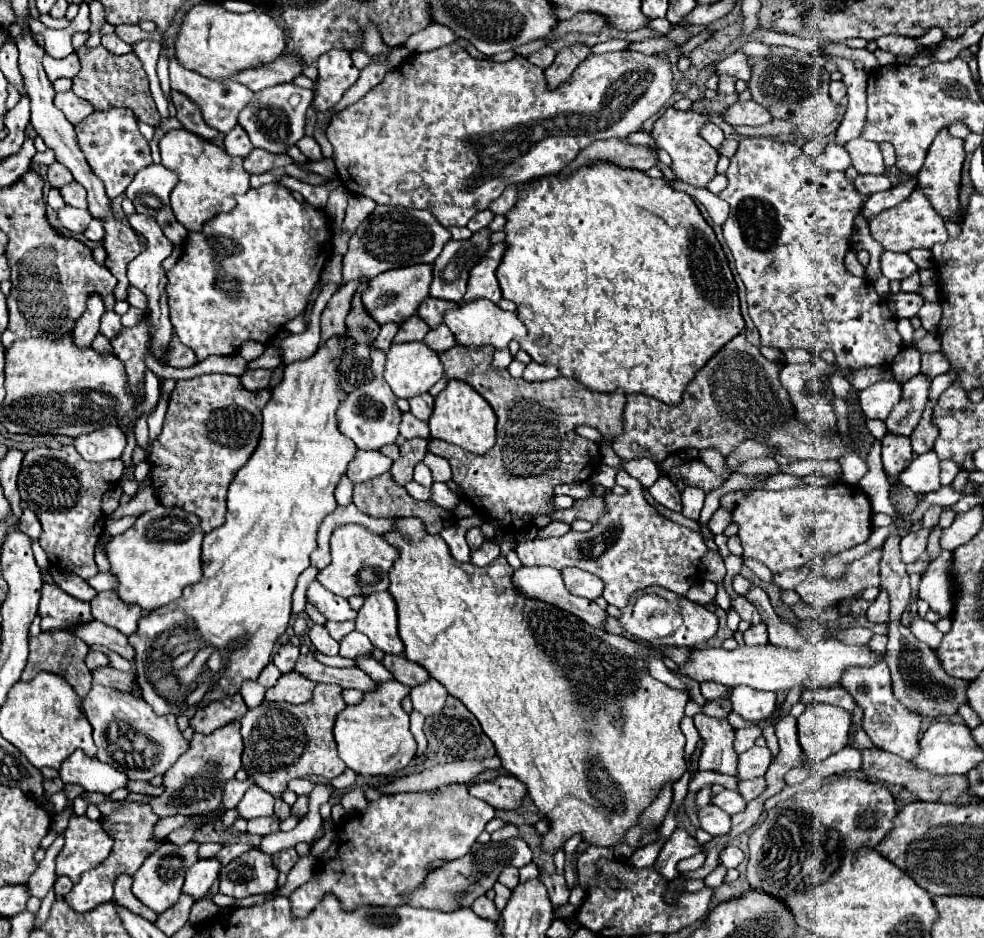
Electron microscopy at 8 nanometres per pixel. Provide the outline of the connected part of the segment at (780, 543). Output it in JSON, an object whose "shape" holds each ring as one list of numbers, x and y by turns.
{"shape":[[836,482,828,486,794,486,778,492,754,490,732,510,744,556,766,564,774,574,806,564,814,554,842,552,866,542,872,534,872,508,860,486]]}

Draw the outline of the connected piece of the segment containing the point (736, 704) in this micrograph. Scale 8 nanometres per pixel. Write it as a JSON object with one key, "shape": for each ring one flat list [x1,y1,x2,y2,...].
{"shape":[[738,686,730,692,732,712,742,716,750,724,758,724,766,720,776,710,776,694,774,692,758,692,754,688]]}

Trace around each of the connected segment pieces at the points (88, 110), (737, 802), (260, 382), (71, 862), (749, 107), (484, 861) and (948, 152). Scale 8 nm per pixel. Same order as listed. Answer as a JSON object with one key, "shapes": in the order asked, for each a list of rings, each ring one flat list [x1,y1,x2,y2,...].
{"shapes":[[[68,90,68,92,56,92,54,104,56,104,56,108,60,108,64,112,64,116,72,124,82,122,86,116,90,116,94,112,94,106,90,102,78,98,72,90]],[[722,790,712,798,712,804,716,804,718,808,722,808,728,814,738,814,746,808,746,802,742,800,742,796,734,790]],[[248,370,246,374,240,376,240,382,246,390,258,392,270,384,270,378,272,378,272,370]],[[72,816,64,838,64,848,56,858,56,876,68,876,74,884,82,872,102,864,114,844,100,822,92,822,86,816]],[[736,100,726,110,722,110,720,116,730,126,762,126,772,120,770,112,760,104,756,104,754,100,746,100,746,102]],[[508,838,502,842,488,842,488,844,476,842,472,846,472,850,468,854,464,854,462,858,448,862,442,868,436,868,434,872,430,872,424,886,420,886,418,890,414,890,410,894,408,904,418,906,418,908,442,910,442,912,452,912,456,908,470,906,478,896,486,894,486,890,490,890,494,886,502,868,506,868,506,866,520,868,520,866,528,864,530,860,532,860,532,852,522,838]],[[942,130,934,144,930,146,924,166,920,168,920,172,916,174,918,178,918,188,924,192,924,196,930,200,930,204,934,206,934,210,942,216,942,220,954,220,954,222,962,222,962,210,960,210,960,200,958,200,958,192,960,192,960,176,962,176,962,162,966,158,966,152,962,148,962,140,960,138,952,138,948,134,948,130]]]}

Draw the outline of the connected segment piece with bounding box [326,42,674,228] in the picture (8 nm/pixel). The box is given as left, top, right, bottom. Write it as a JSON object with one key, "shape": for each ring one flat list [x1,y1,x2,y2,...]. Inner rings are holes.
{"shape":[[456,42,436,48,432,52,422,52,422,54,412,54,408,56,394,72,388,72,382,84,374,86,366,96,362,96,356,104,344,108,338,112,328,130,326,136,330,144,334,146,334,164,338,172,338,180,342,186,354,194,372,198,376,204,390,204,390,206,404,206,404,208,426,208,434,212,438,222,446,228,450,226,466,226,468,220,476,214,488,208,492,200,496,200,508,186,512,184,522,184,530,182,540,176,548,174,558,174,562,168,566,168,580,150,590,146,596,140,608,140,614,136,626,138,632,132,638,132,644,120,648,120,652,114,656,114,666,100,672,96,672,78,670,78,670,62,664,60,662,56,644,56,638,52,608,52,608,54,590,54,570,76,570,80,562,82,558,88,548,88,544,70,530,64,522,56,514,56,508,62,490,62,490,60,476,60,472,58,466,50,462,50]]}

